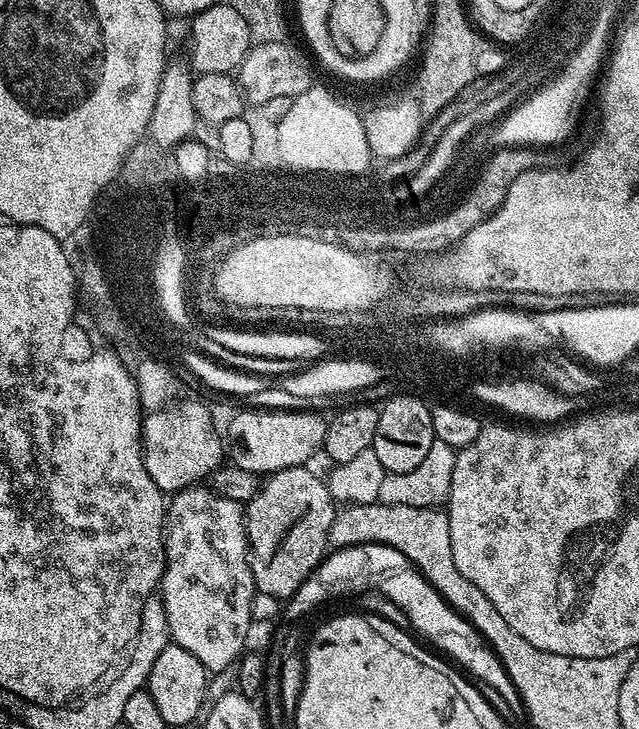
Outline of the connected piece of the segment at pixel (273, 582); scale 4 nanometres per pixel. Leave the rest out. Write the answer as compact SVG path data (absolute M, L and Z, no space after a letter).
M311 467L287 468L271 473L261 483L254 498L244 508L244 529L248 535L248 550L252 565L252 577L256 591L270 594L276 600L286 602L306 582L306 578L329 551L328 535L338 511L338 504L331 496L331 490L323 479L311 472Z

